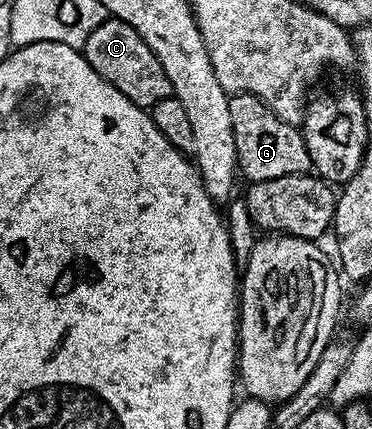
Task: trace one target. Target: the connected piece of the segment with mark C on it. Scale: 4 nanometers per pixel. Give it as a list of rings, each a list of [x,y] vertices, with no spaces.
[[[105,18],[95,27],[93,34],[89,34],[81,51],[89,66],[93,66],[101,78],[121,90],[121,94],[125,94],[125,98],[132,100],[138,108],[150,110],[154,104],[161,102],[161,98],[171,95],[171,83],[161,62],[157,62],[157,54],[145,46],[145,38],[141,38],[129,22]]]

